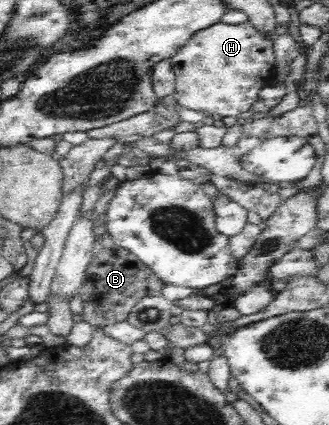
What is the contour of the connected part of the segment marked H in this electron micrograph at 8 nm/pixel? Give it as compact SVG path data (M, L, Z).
M219 22L209 28L195 33L178 51L169 58L176 72L176 86L173 94L181 106L200 110L207 116L234 116L245 112L258 99L258 92L264 86L271 84L271 73L274 66L275 53L273 39L267 38L255 31L249 22L239 25L229 25Z

